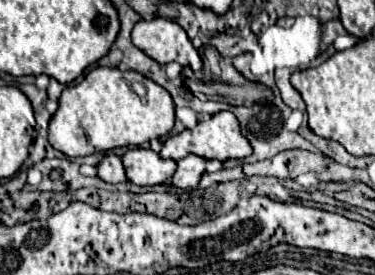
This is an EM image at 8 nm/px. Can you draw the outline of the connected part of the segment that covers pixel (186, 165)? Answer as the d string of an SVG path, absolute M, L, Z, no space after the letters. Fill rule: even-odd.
M187 155L185 159L177 161L177 171L173 175L173 185L179 189L197 187L201 175L205 173L205 159L199 155Z

